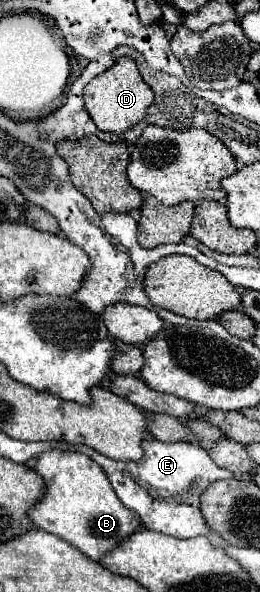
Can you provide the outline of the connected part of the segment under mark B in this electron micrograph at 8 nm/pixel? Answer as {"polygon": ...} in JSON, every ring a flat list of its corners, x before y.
{"polygon":[[47,451,35,461,35,471,45,479,47,491,43,499,31,507,31,521,39,529,73,543,89,559,99,561,141,527,139,515,119,501,105,471,87,455]]}

